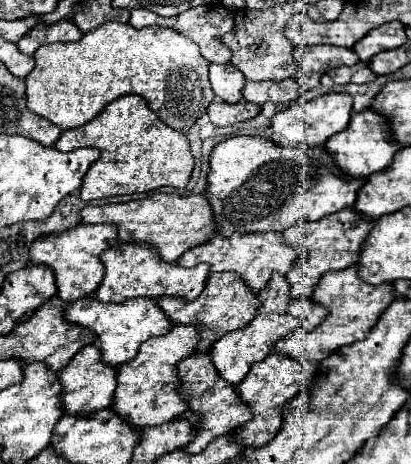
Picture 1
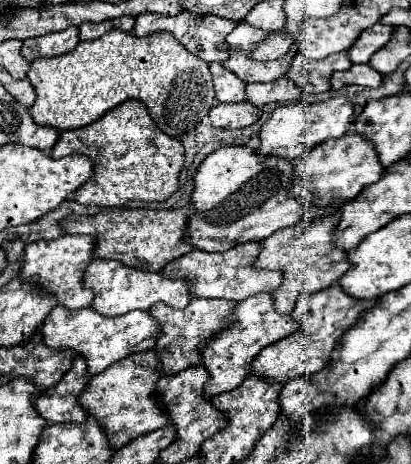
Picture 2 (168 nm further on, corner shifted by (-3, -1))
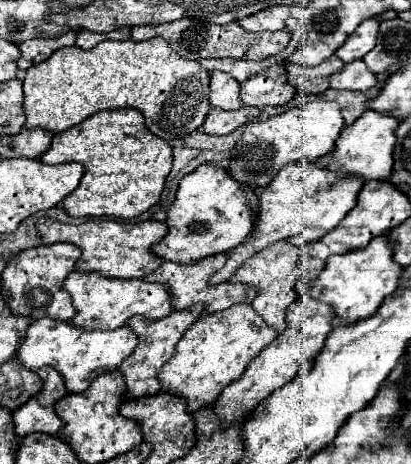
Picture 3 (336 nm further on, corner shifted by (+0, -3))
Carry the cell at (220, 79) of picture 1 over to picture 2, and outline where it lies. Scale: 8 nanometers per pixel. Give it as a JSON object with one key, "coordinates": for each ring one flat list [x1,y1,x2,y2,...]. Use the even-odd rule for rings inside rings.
{"coordinates":[[210,63,210,71,214,77,214,91,220,103,242,103,246,101,246,83,228,71,220,63]]}

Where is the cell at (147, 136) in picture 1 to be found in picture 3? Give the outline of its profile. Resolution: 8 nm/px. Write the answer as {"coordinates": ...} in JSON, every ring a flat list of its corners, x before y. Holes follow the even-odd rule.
{"coordinates":[[137,109,99,111,77,127,53,135,51,147,41,157,43,163,77,161,85,167,79,187,65,197,63,209,71,217,139,217,159,203,165,179,171,171,171,147,145,127,145,119]]}

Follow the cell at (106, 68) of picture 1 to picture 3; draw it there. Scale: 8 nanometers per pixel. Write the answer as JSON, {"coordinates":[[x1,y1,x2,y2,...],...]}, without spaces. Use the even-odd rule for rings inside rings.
{"coordinates":[[157,37,157,39,147,39,147,41,133,41,133,39,129,39,129,41,123,41,123,43,121,43,121,41,105,41,105,43,99,43,97,47,93,47,91,51,83,51,81,47,63,47,63,49,57,49,47,61,43,61,43,63,39,63,39,65,27,69,27,75,25,75,25,81,23,81,23,93,25,93,25,99,23,99,25,127,27,127,27,129,41,127,41,129,47,129,47,131,51,131,51,133,59,133,59,131,65,131,65,129,69,129,69,127,73,127,73,125,79,125,83,119,87,119,87,117,91,117,91,115,95,115,95,113,99,113,99,111,103,111,103,109,133,107,133,109,137,109,137,111,143,113,145,125,147,125,147,129,149,129,153,135,157,135,157,137,169,141,169,139,183,139,183,137,187,137,189,133,197,131,199,125,205,121,205,115,209,113,209,73,199,65,199,61,183,59,181,55,177,55,177,53,169,47,169,43,167,43,165,39,159,39,159,37]]}

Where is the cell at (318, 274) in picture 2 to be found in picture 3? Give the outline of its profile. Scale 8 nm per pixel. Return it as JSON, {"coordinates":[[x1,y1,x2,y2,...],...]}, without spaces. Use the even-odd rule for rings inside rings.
{"coordinates":[[279,241,275,245,269,245,267,249,259,251,255,257,247,259,239,271,235,271,235,275,231,275,229,283,245,283,245,285,253,285,257,287,257,297,253,299,251,307,257,311,257,315,261,315,261,319,273,327,277,333,283,333,285,329,285,309,297,299,297,291,295,291,295,283,299,277,309,277,313,279,317,275,317,271,311,273,301,273,301,253,295,245,287,243,287,241]]}

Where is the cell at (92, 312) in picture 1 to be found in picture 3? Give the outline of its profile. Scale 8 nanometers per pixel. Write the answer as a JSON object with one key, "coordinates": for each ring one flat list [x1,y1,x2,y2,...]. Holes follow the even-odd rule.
{"coordinates":[[45,317,29,325,27,335,17,349,17,359,23,367,31,371,37,371,43,365,57,369,57,373,65,381,67,391,79,393,85,391,95,377,113,371,125,357,133,353,135,345,137,345,137,335,127,325,113,331,85,331,73,327,71,323,53,321]]}

